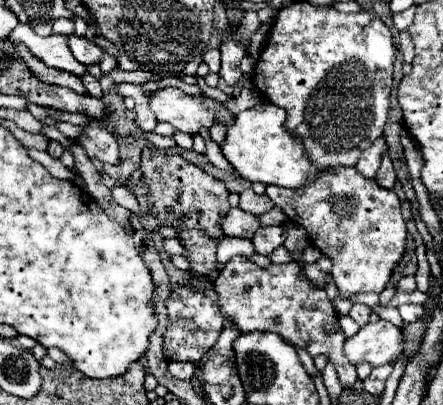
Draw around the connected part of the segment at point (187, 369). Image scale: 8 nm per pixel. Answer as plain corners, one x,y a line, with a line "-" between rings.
170,362
170,364
168,364
168,370
170,370
170,374
172,374
174,378
192,380
196,366
194,366
194,364
188,364
188,362

